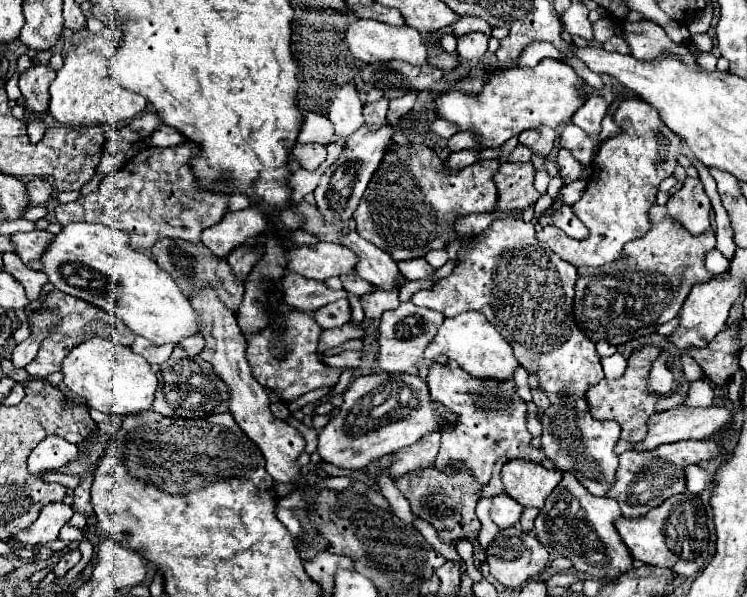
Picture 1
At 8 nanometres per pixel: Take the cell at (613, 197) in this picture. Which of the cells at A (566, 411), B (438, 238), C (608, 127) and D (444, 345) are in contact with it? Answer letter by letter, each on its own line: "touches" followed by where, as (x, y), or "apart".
A: touches (554, 251)
B: apart
C: touches (615, 134)
D: apart

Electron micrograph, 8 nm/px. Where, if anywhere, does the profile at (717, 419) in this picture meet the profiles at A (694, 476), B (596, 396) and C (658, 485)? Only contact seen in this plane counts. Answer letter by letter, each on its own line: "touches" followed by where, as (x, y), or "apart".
A: apart
B: touches (646, 429)
C: touches (674, 442)

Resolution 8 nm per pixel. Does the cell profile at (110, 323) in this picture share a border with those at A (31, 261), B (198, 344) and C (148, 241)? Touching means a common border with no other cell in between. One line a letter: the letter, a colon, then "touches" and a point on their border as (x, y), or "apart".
A: apart
B: apart
C: apart

